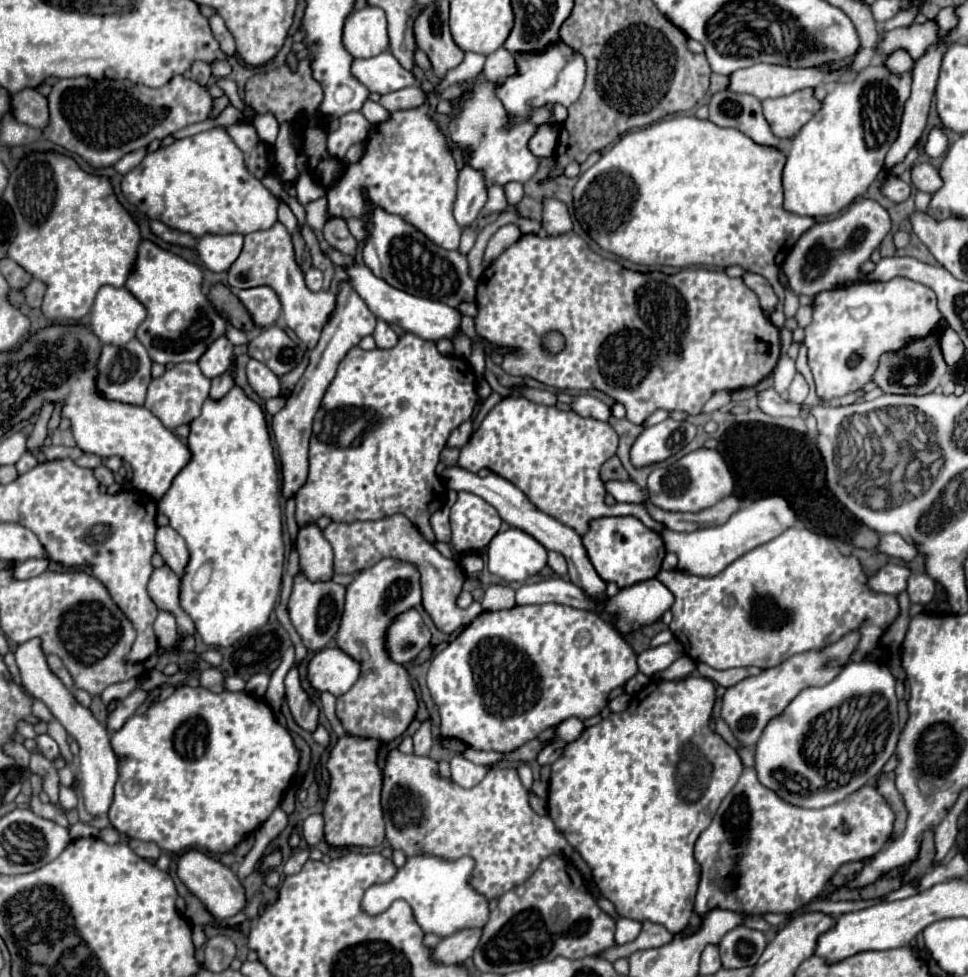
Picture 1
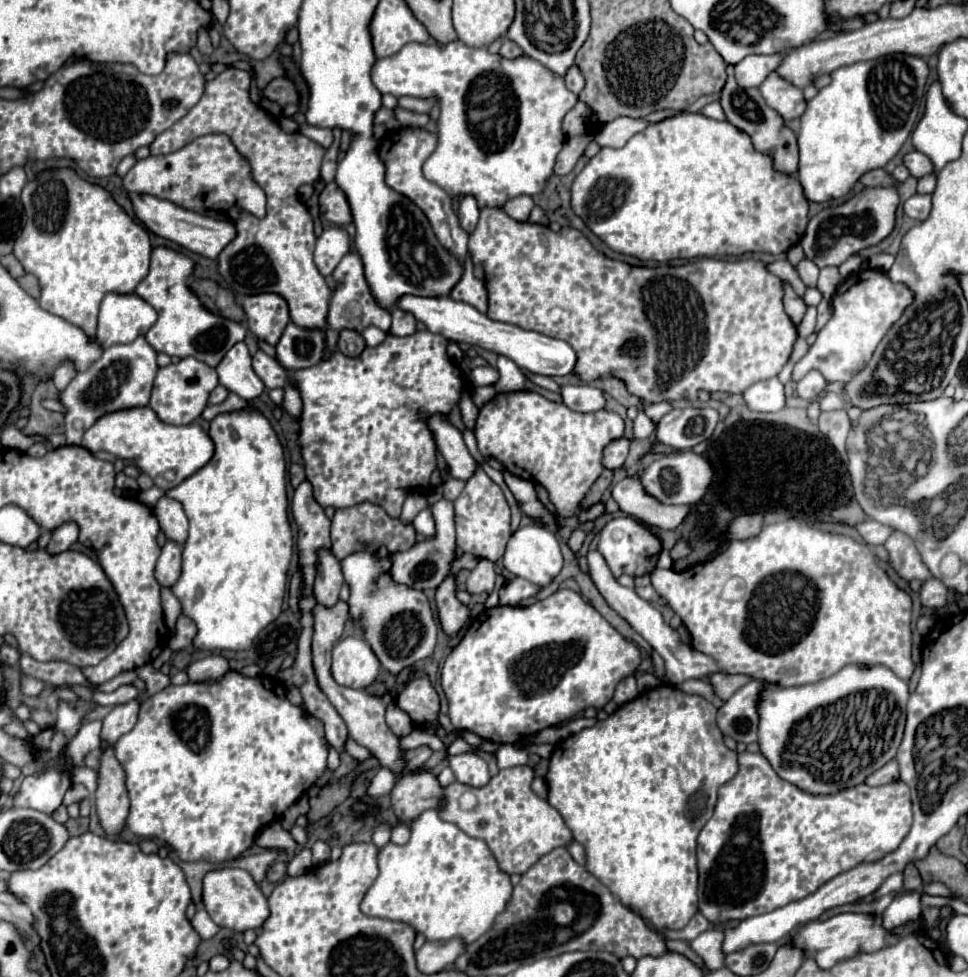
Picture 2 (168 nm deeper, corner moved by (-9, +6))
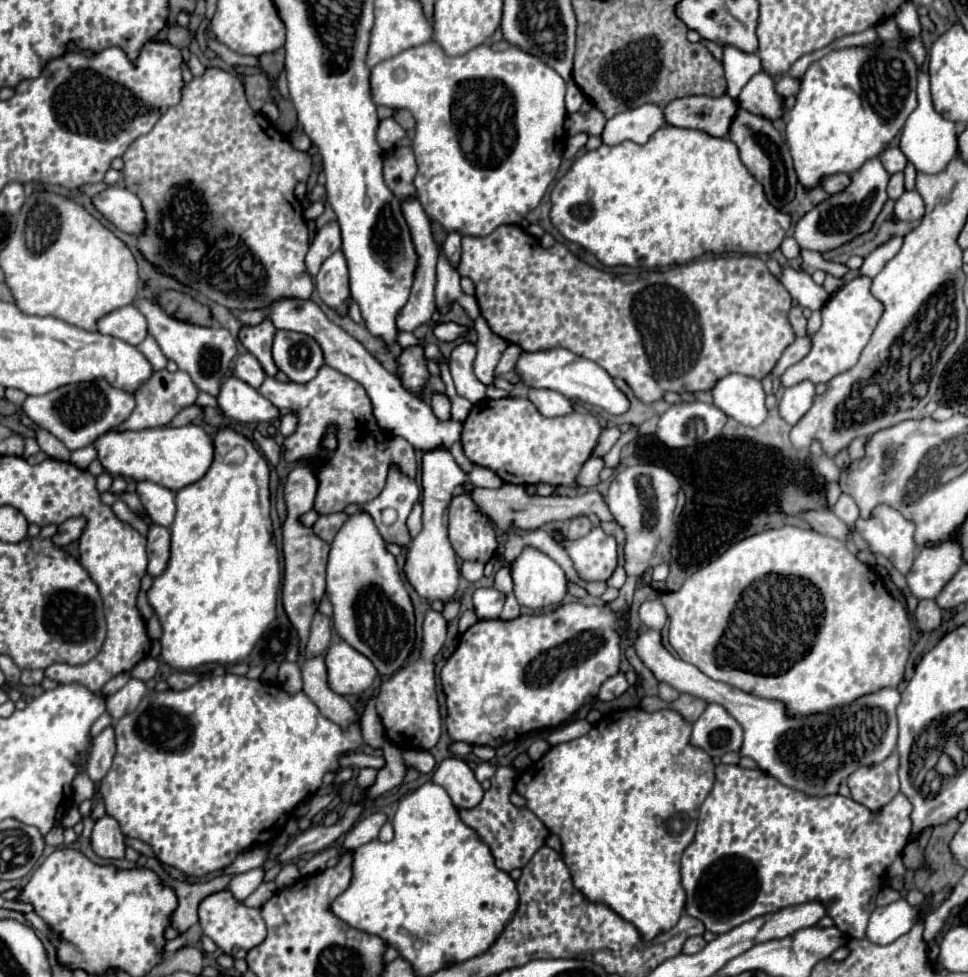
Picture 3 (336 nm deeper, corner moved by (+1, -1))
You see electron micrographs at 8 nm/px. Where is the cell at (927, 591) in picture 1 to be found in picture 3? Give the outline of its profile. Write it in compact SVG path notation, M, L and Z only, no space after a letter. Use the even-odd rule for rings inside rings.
M921 600L915 616L921 632L933 632L941 626L941 608L933 600Z

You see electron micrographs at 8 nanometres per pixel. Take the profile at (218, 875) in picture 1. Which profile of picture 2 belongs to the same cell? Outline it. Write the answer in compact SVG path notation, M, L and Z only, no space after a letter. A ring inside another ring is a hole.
M215 869L203 877L203 907L209 913L209 917L221 925L235 931L247 931L247 929L259 929L263 921L269 917L267 899L253 881L253 877L245 869Z

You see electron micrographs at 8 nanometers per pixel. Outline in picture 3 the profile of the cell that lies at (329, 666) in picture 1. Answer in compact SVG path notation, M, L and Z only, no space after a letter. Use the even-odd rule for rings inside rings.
M343 640L329 646L325 664L329 670L329 686L341 696L363 694L377 680L373 662Z

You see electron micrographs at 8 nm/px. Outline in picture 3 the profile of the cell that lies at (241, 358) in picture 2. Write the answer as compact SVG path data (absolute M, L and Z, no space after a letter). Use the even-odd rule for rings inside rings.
M233 370L227 372L217 402L221 410L237 422L273 422L281 418L279 408L263 398L255 388L233 376Z

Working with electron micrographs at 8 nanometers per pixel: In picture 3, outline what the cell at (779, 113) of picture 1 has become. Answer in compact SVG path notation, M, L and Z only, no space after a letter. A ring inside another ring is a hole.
M755 74L741 90L737 98L739 106L755 116L763 116L767 120L777 120L783 116L783 98L775 92L775 82L769 74Z

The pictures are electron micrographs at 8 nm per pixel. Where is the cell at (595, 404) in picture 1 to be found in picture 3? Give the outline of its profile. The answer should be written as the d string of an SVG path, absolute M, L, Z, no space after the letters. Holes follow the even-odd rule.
M531 388L527 398L529 398L529 402L533 402L533 406L543 416L565 416L565 414L573 412L571 402L555 390L535 390L535 388Z

